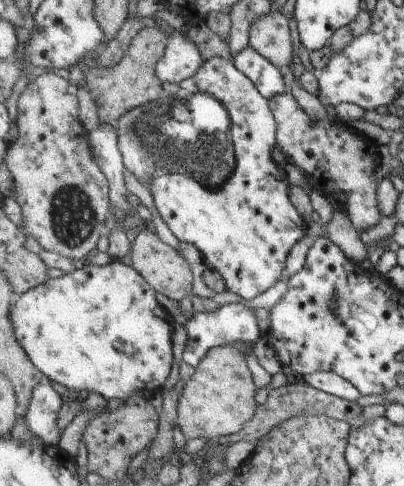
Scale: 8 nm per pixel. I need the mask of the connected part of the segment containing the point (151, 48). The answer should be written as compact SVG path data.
M143 28L132 40L129 49L122 57L121 61L114 67L98 68L98 70L88 70L88 84L86 87L91 98L97 105L97 116L101 124L116 124L118 119L127 114L128 111L155 101L166 101L162 80L156 76L156 66L165 56L168 46L168 36L158 28Z

